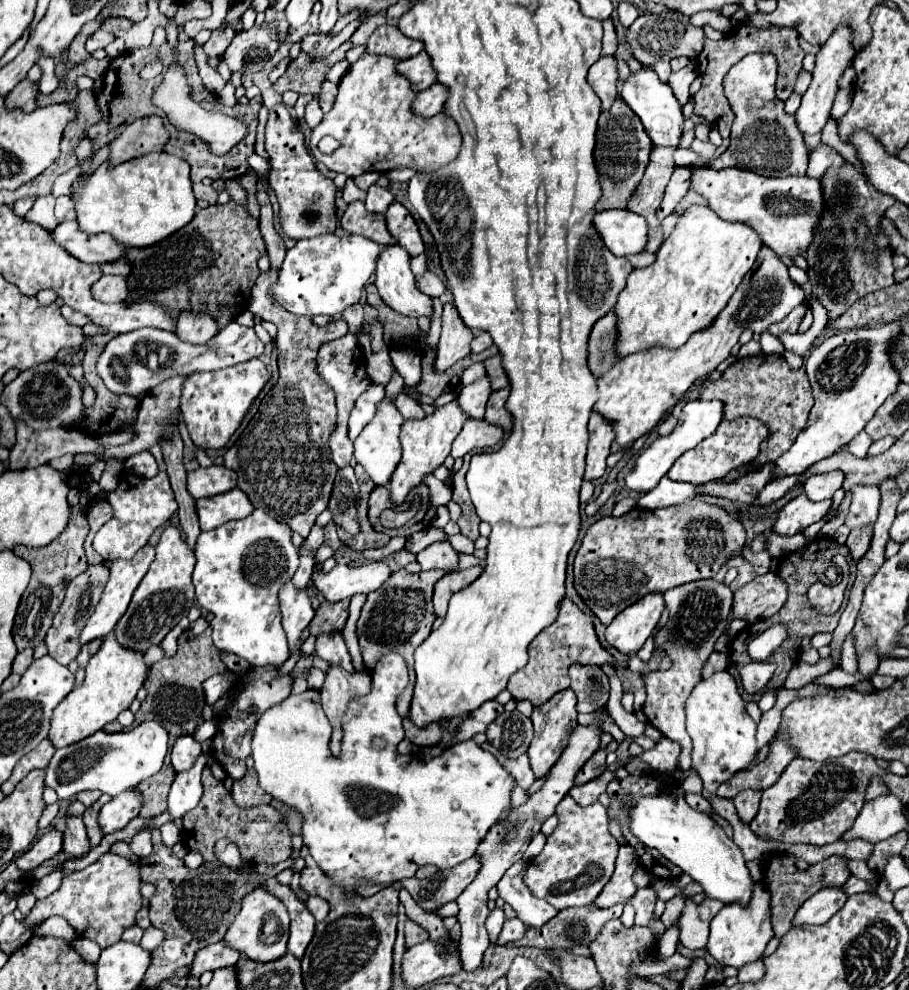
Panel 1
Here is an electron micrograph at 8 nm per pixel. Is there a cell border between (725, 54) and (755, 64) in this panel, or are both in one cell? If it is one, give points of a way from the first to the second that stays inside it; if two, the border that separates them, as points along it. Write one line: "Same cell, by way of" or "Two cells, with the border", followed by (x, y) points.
Two cells, with the border (725, 96), (723, 80), (728, 71), (746, 55), (761, 53), (772, 54), (773, 58), (777, 59), (778, 70), (775, 86), (777, 98)

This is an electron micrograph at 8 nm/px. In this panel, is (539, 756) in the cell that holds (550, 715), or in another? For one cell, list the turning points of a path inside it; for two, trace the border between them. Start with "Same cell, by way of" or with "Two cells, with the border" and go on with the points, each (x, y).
Same cell, by way of (540, 746), (536, 754)

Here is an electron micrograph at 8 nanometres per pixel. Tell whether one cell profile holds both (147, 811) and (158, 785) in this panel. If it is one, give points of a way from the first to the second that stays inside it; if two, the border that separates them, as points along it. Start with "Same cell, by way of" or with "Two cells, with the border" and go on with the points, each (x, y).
Same cell, by way of (155, 798)

